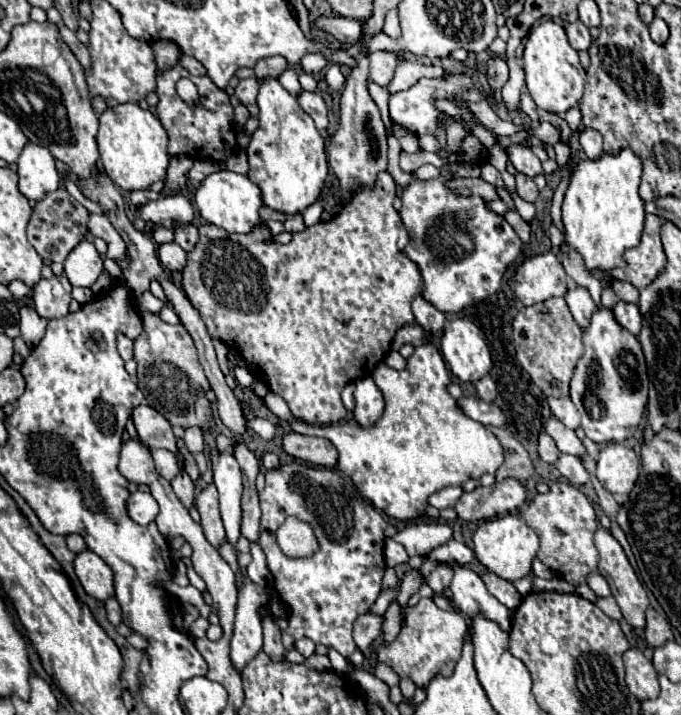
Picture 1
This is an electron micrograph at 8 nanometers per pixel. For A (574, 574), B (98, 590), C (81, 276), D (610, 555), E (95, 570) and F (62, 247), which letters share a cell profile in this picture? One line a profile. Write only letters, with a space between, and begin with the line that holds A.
A
B E
C
D
F

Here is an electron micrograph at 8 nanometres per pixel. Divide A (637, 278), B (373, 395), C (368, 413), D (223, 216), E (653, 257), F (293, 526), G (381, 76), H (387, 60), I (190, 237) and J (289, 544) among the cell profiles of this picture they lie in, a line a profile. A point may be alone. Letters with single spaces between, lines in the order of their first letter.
A E
B C
D
F J
G H
I

